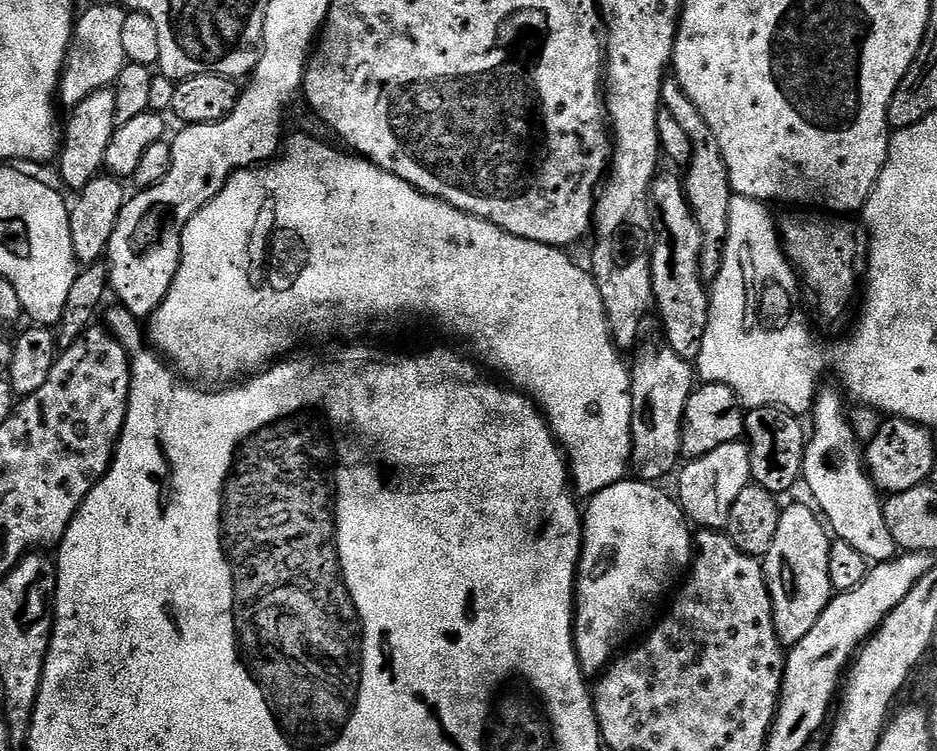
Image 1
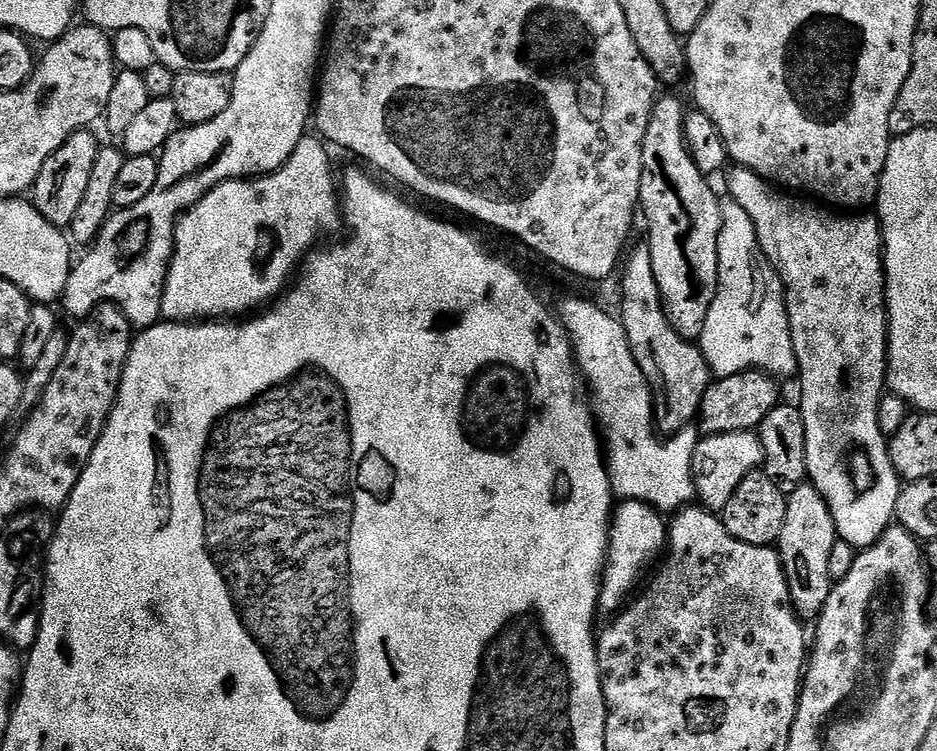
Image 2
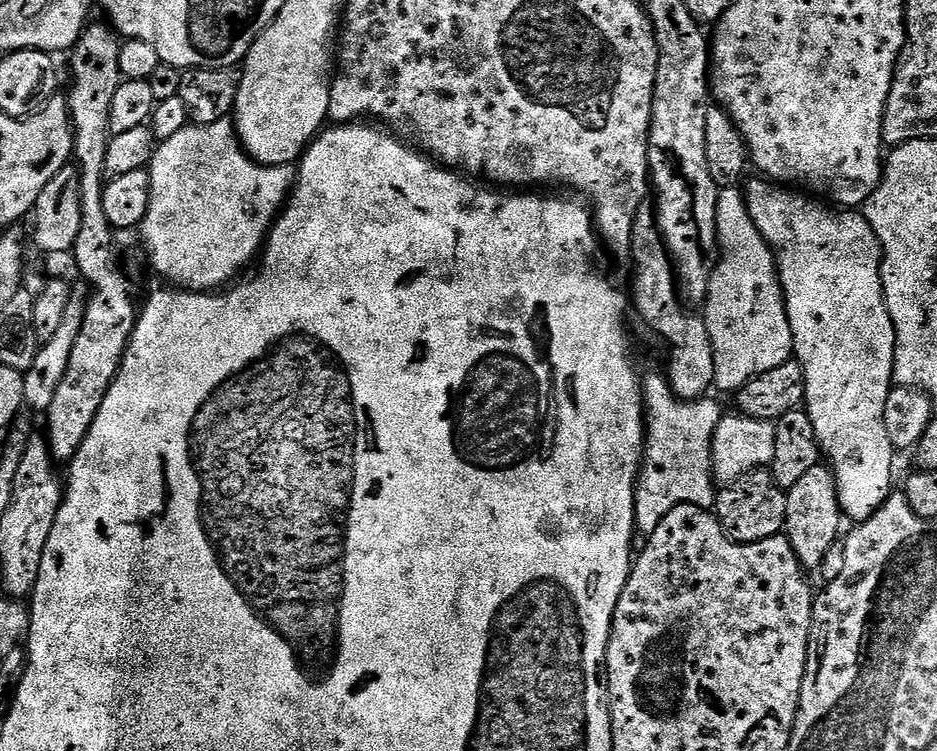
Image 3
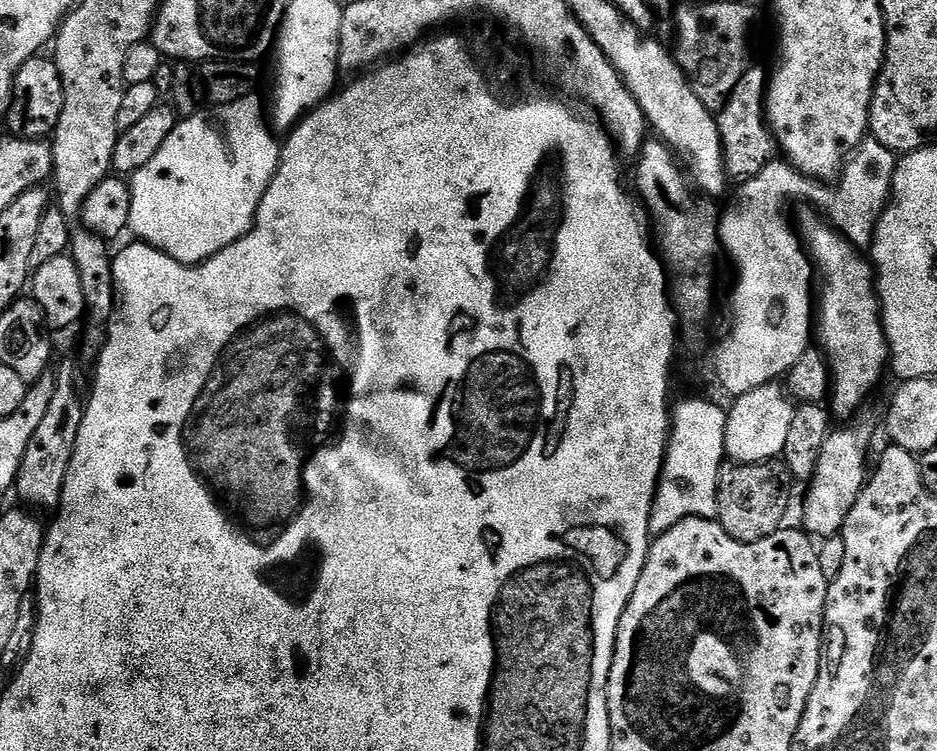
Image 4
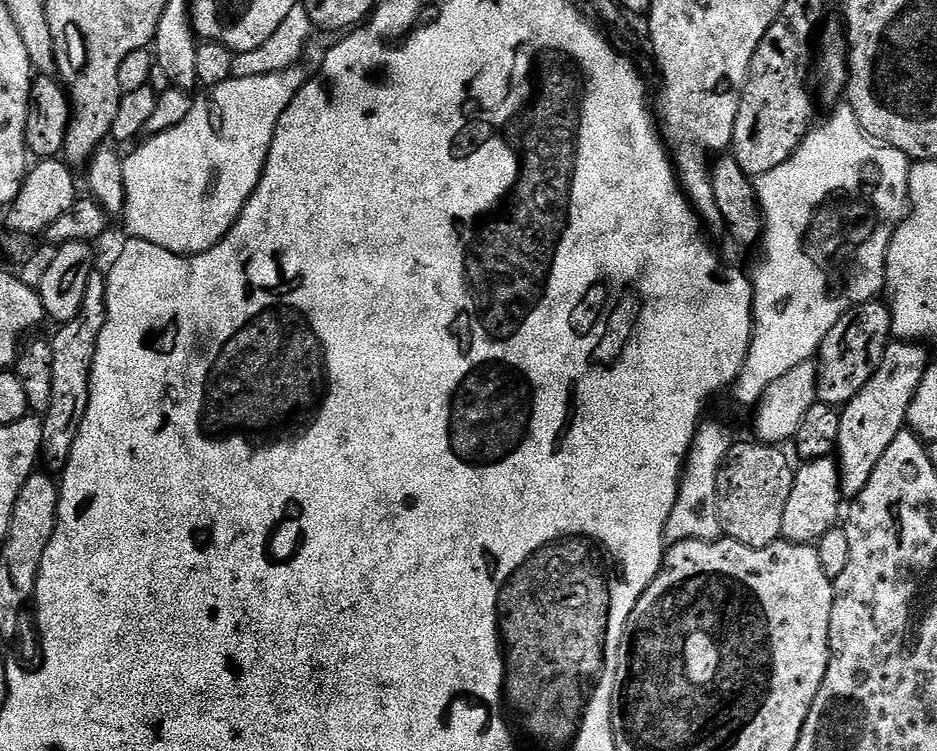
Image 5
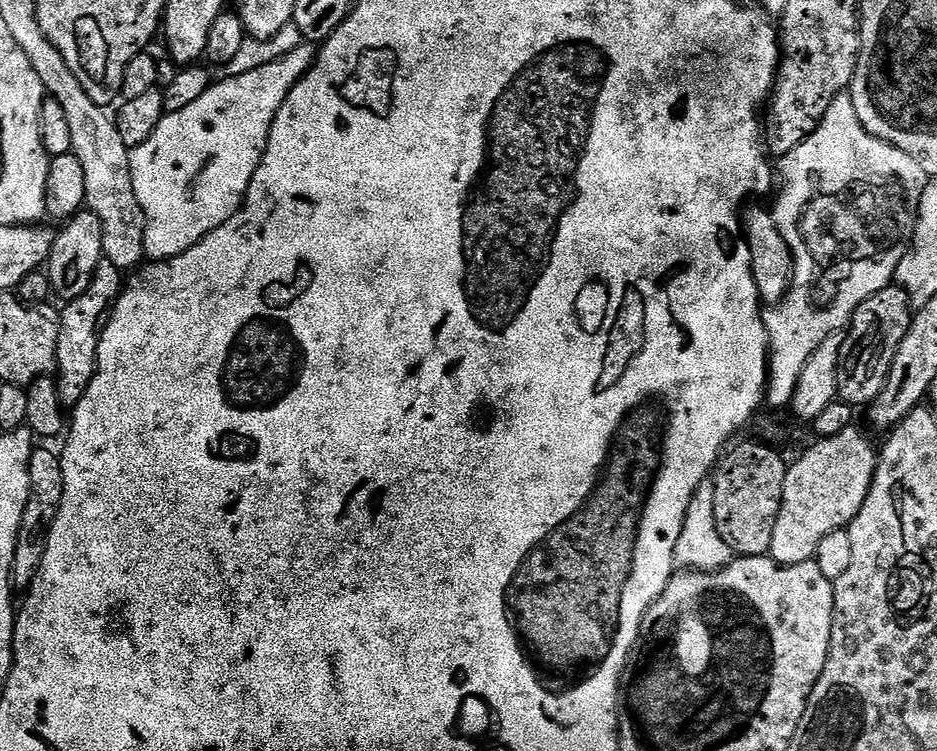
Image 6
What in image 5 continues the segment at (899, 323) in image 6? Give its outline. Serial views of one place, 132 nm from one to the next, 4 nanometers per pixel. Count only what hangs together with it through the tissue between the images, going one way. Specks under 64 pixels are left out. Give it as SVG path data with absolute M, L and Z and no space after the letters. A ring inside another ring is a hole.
M883 299L867 300L846 310L846 314L842 314L842 318L838 318L838 322L834 322L834 330L830 330L830 334L824 336L822 346L814 357L817 401L833 406L849 404L858 394L858 390L862 390L862 386L866 386L866 382L870 382L870 378L878 370L878 366L882 362L882 354L886 354L892 339L892 315Z

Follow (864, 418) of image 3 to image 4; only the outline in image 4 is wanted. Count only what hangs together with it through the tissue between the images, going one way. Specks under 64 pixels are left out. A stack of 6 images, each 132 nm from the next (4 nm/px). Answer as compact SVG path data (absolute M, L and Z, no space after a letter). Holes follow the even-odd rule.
M820 220L802 221L799 231L819 279L824 279L824 289L818 292L818 344L830 369L830 408L833 413L852 412L875 390L884 368L886 372L890 360L888 340L884 336L873 265L856 253L857 245Z

